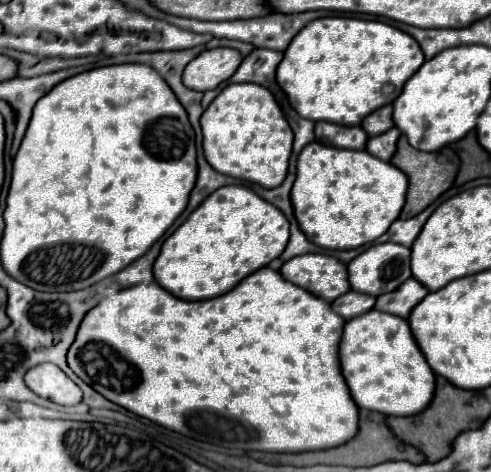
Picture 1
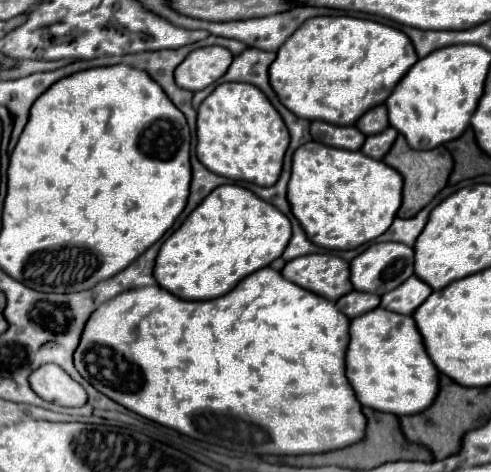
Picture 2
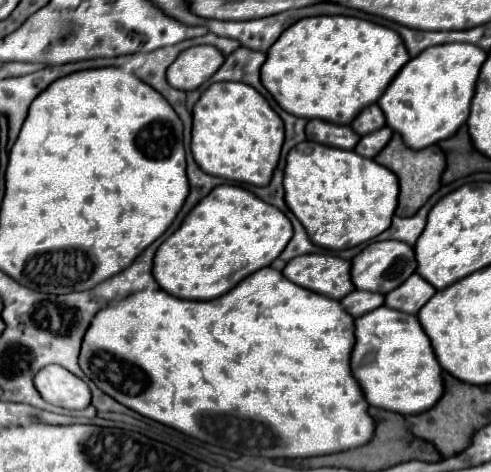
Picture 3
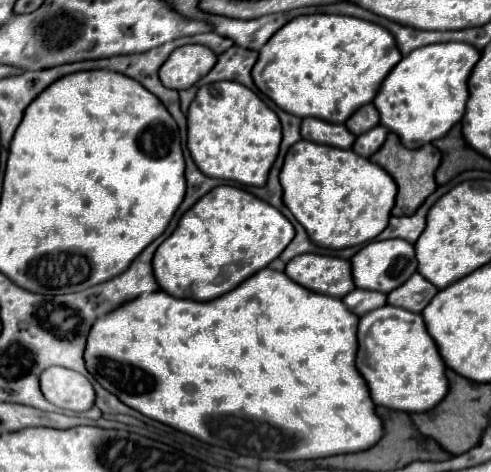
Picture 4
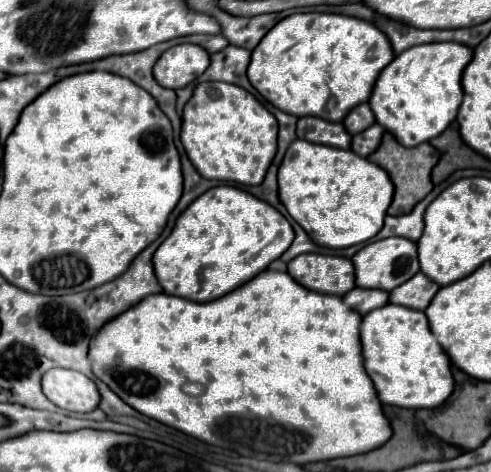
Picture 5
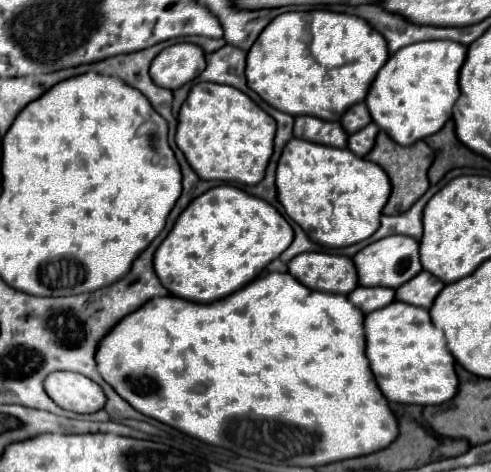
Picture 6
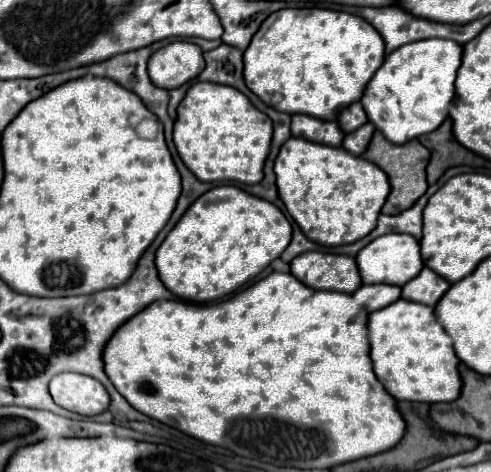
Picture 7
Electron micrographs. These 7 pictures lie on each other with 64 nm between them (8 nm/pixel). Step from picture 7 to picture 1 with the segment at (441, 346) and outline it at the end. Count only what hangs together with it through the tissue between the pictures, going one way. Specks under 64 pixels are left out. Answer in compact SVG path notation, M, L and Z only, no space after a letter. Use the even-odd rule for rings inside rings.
M370 310L364 316L346 320L338 354L340 372L358 408L374 410L384 416L414 416L420 414L434 396L436 376L418 350L408 322L400 316Z

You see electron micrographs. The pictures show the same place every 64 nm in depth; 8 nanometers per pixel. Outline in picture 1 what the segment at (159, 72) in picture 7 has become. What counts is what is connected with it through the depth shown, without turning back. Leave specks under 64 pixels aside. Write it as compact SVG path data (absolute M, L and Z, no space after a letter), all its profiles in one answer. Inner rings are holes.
M214 48L206 50L198 56L198 60L192 60L188 68L184 70L184 84L192 90L214 90L224 80L228 80L240 66L242 54L232 48Z

